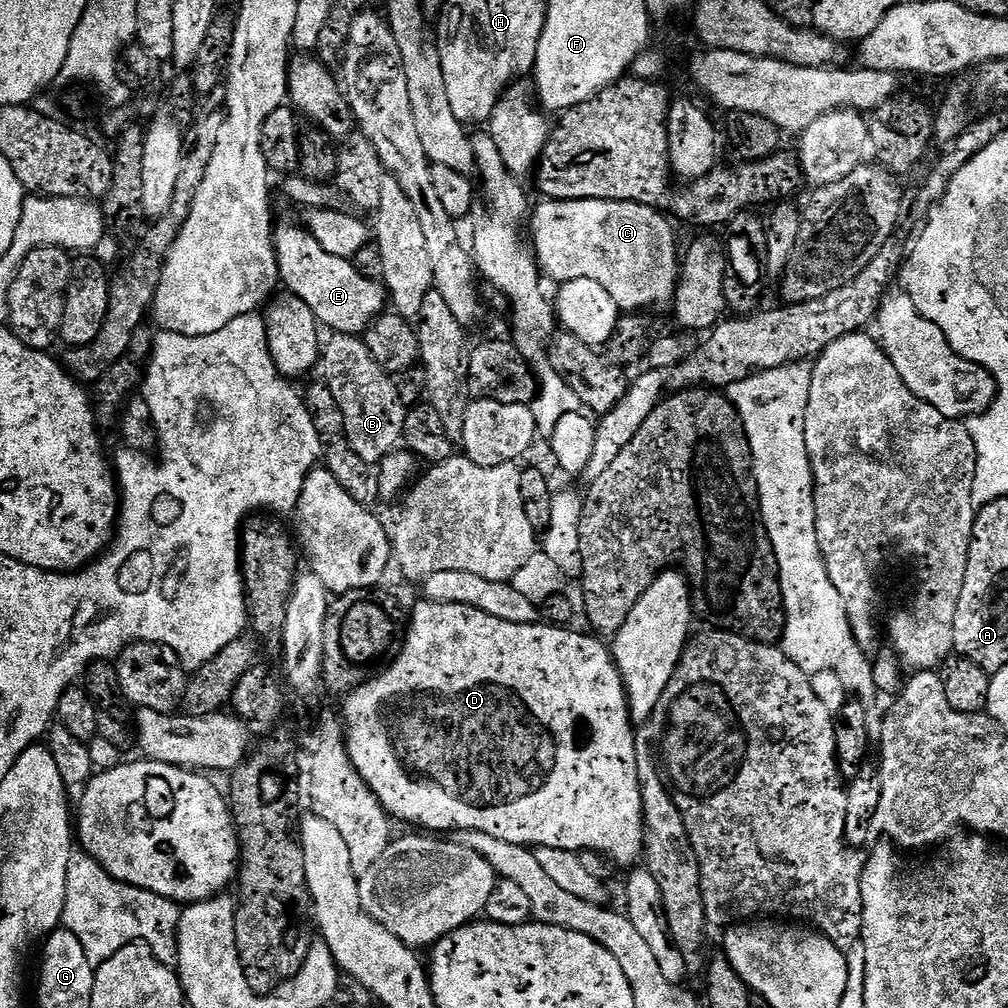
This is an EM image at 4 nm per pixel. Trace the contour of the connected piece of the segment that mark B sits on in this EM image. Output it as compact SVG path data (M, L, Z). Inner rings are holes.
M333 333L322 348L323 383L328 385L334 402L342 410L343 439L368 464L379 465L380 459L397 451L404 439L404 413L406 411L398 390L394 390L391 375L370 354L359 335Z

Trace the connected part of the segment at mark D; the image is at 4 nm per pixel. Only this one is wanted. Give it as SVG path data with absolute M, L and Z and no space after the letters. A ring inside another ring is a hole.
M421 599L419 603L410 612L406 635L403 637L404 645L396 657L391 657L392 665L385 672L378 673L373 680L372 677L365 679L363 684L347 693L345 700L348 701L342 709L349 757L389 817L396 822L405 820L408 824L417 824L420 827L417 829L428 834L481 832L491 834L493 838L502 838L502 842L521 844L523 848L557 848L577 854L594 851L613 865L635 865L644 850L642 790L638 786L636 757L638 733L628 709L624 680L616 668L616 661L612 659L609 645L595 635L583 636L580 632L571 632L573 629L568 626L553 626L543 622L502 622L502 618L490 618L490 614L482 614L482 610L474 606L426 599Z

